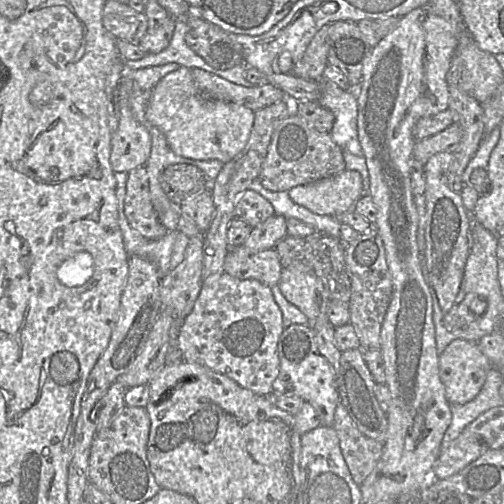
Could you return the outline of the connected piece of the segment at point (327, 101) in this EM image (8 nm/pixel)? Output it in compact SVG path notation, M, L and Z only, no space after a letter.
M317 80L322 86L317 102L334 114L334 123L329 134L333 141L353 155L362 156L362 148L358 139L357 98L350 91L339 88L332 81Z

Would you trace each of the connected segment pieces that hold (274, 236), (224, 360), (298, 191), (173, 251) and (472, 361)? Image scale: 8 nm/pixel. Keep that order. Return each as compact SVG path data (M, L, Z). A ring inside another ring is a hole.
M274 214L253 227L243 245L250 251L267 250L274 248L287 236L286 219L282 215Z
M222 272L203 280L193 309L179 328L177 343L183 360L203 365L226 375L243 388L269 396L273 393L272 384L279 374L277 345L283 330L282 312L270 287L254 279L237 279Z
M344 169L338 174L298 185L287 192L293 202L311 212L336 217L355 205L362 196L362 187L361 174Z
M118 214L124 248L129 256L139 256L151 261L161 277L167 275L183 260L189 237L179 230L168 231L160 239L149 240L128 224L126 217Z
M455 339L439 358L439 375L450 403L465 404L481 390L492 365L477 342Z

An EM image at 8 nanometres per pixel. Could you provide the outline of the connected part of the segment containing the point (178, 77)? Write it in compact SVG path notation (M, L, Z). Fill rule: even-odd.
M180 66L156 84L145 117L163 133L169 147L177 155L226 163L245 148L253 127L255 111L231 102L205 99L201 96L190 69Z

